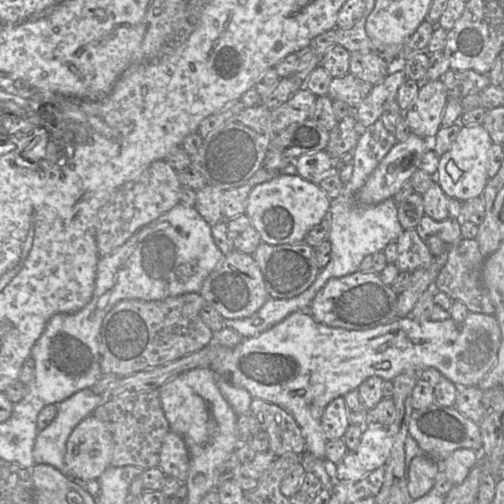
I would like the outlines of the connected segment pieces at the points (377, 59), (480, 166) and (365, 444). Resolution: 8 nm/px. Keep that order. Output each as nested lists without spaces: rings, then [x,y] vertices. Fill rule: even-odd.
[[[374,52],[350,53],[349,73],[376,85],[390,73],[388,61]]]
[[[466,125],[461,127],[451,148],[439,157],[438,170],[434,176],[448,198],[456,198],[464,202],[475,197],[482,197],[484,188],[489,180],[488,166],[492,144],[490,135],[483,125]],[[450,160],[453,160],[462,171],[462,176],[457,182],[453,181],[446,171],[446,164]]]
[[[364,428],[358,447],[348,451],[338,464],[330,464],[335,481],[357,481],[385,466],[391,448],[388,428]]]

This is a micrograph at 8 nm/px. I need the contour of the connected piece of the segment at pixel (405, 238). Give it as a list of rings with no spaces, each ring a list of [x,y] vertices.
[[[415,229],[404,230],[396,243],[398,257],[394,264],[400,272],[413,273],[430,267],[434,256]]]

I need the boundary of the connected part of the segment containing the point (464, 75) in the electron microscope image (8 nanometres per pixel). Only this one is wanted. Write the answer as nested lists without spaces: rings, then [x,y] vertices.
[[[448,70],[440,79],[447,88],[449,98],[463,99],[469,94],[478,94],[491,85],[488,75],[480,74],[474,70]]]

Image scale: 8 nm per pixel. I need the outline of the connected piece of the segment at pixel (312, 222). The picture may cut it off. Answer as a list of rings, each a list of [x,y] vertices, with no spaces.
[[[280,173],[252,188],[247,198],[245,214],[263,242],[270,245],[296,244],[303,242],[313,227],[328,218],[330,203],[330,198],[318,184],[298,174]]]

